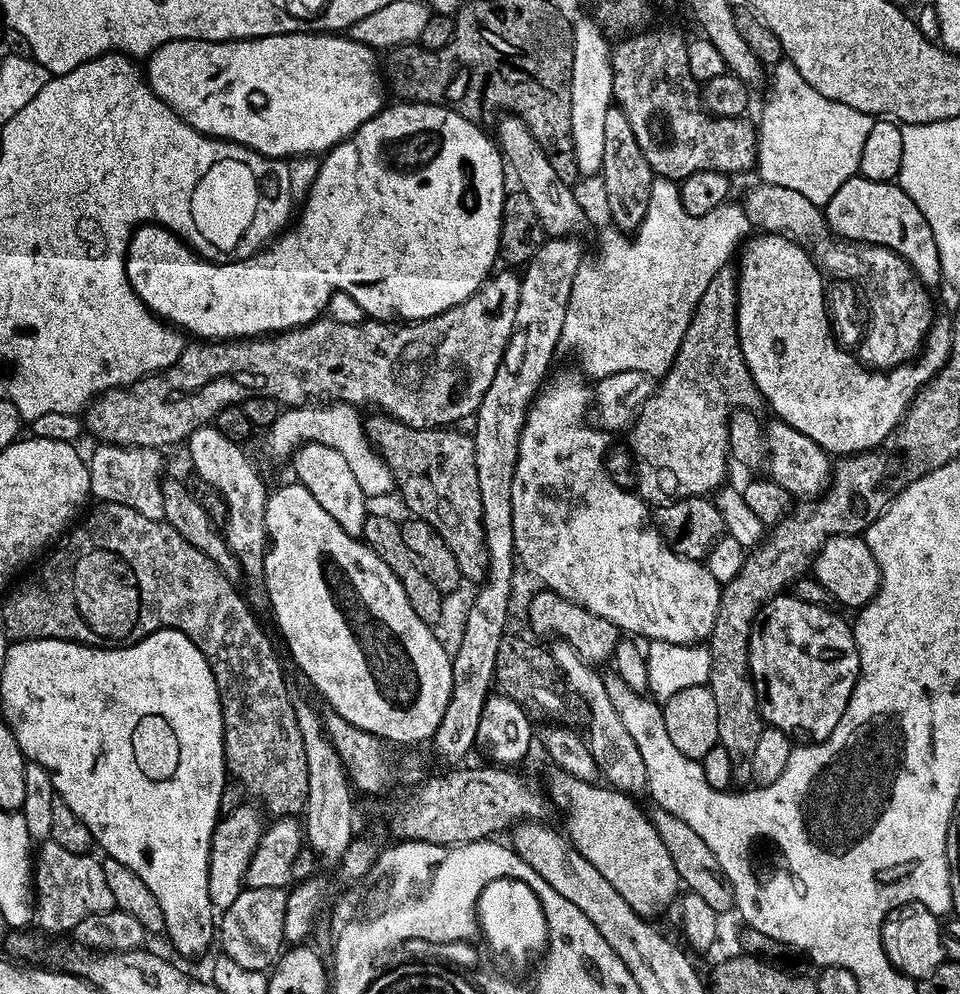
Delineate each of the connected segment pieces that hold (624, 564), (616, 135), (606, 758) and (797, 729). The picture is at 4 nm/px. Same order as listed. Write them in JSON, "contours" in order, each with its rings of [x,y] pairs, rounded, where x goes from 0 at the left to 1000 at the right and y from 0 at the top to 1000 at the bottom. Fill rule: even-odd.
{"contours":[[[[583,382],[580,386],[568,385],[554,403],[554,409],[550,411],[550,420],[546,423],[546,431],[542,434],[542,448],[538,457],[538,468],[535,469],[533,492],[531,493],[535,553],[541,570],[554,578],[560,588],[570,595],[601,608],[623,622],[631,622],[631,626],[635,626],[641,632],[646,633],[647,637],[657,638],[663,642],[672,640],[672,645],[688,645],[700,647],[703,650],[721,650],[726,646],[736,645],[744,630],[752,589],[744,581],[744,577],[740,577],[738,570],[730,564],[716,563],[714,559],[704,558],[694,546],[691,538],[677,526],[676,508],[668,503],[661,494],[653,495],[652,492],[645,491],[633,480],[633,475],[629,472],[629,458],[633,455],[635,439],[634,436],[624,430],[611,431],[610,428],[604,427],[604,422],[608,419],[608,409],[611,406],[614,409],[615,406],[614,395],[613,398],[608,395],[607,384],[609,385],[609,383],[604,382]]],[[[644,107],[631,111],[630,142],[625,173],[629,177],[629,201],[633,204],[633,217],[639,226],[651,235],[666,230],[673,219],[673,207],[677,207],[677,191],[680,175],[665,139],[660,139],[660,127],[652,120],[652,115]]],[[[578,643],[571,652],[576,658],[583,676],[593,692],[598,695],[608,708],[610,724],[613,720],[613,740],[610,747],[619,763],[620,771],[624,780],[632,790],[641,793],[645,797],[654,800],[664,800],[664,796],[674,794],[675,784],[673,783],[673,771],[670,770],[669,759],[665,756],[665,751],[660,747],[660,742],[653,737],[652,730],[644,721],[644,716],[635,705],[635,700],[631,696],[629,680],[618,669],[608,665],[601,655],[589,644]]],[[[821,599],[807,600],[796,609],[794,623],[781,638],[779,669],[783,689],[788,695],[792,721],[796,723],[797,729],[815,734],[826,745],[855,748],[865,742],[865,738],[869,738],[869,730],[873,730],[885,706],[885,698],[896,680],[896,659],[884,625],[866,624],[865,613]]]]}

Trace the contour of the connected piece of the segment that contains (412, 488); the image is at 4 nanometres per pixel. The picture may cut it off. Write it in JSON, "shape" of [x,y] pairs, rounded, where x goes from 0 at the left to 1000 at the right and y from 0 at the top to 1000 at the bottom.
{"shape":[[[391,416],[378,424],[379,437],[389,451],[400,462],[402,469],[408,474],[411,490],[417,491],[421,503],[425,506],[426,516],[442,523],[456,537],[460,537],[460,545],[469,549],[469,557],[473,557],[473,565],[477,565],[477,573],[484,585],[503,585],[504,574],[508,571],[508,554],[504,544],[504,522],[502,521],[502,501],[498,497],[498,473],[494,461],[494,445],[485,434],[475,435],[474,430],[429,431],[418,423],[403,416]]]}

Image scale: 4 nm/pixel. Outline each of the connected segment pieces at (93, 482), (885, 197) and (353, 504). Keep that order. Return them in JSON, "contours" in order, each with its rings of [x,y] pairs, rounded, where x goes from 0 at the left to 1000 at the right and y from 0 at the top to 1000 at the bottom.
{"contours":[[[[104,447],[91,464],[95,498],[107,506],[129,506],[152,521],[171,522],[167,486],[171,467],[161,451],[129,451],[125,447]]],[[[890,175],[863,199],[856,212],[870,236],[881,241],[894,241],[898,245],[914,245],[934,254],[941,262],[945,262],[959,286],[972,288],[980,285],[979,257],[973,231],[969,231],[969,223],[960,219],[960,211],[952,207],[952,199],[948,199],[936,184],[915,183]]],[[[318,445],[308,452],[302,466],[308,474],[307,482],[319,489],[323,497],[327,497],[331,509],[335,509],[335,513],[340,513],[340,517],[344,517],[344,521],[348,521],[348,525],[360,533],[360,537],[374,540],[379,533],[379,522],[385,518],[384,504],[377,489],[373,489],[373,481],[369,481],[369,473],[365,473],[360,461],[339,447]]]]}

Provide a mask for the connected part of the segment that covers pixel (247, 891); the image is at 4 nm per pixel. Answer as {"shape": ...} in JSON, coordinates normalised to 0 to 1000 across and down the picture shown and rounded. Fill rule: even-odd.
{"shape":[[[255,892],[254,896],[248,899],[248,903],[244,903],[244,907],[232,919],[233,938],[238,941],[232,961],[261,978],[275,978],[282,975],[285,962],[279,958],[291,959],[298,950],[296,921],[299,903],[300,897],[294,893]]]}

